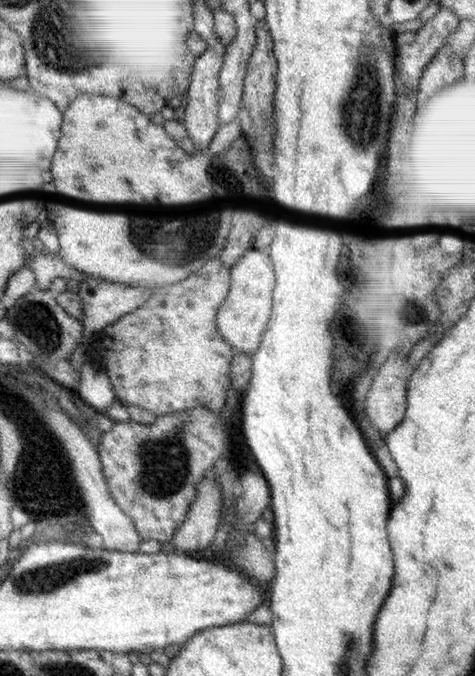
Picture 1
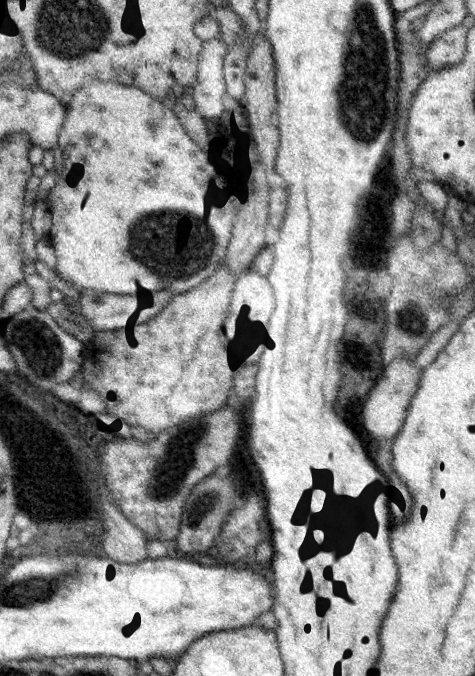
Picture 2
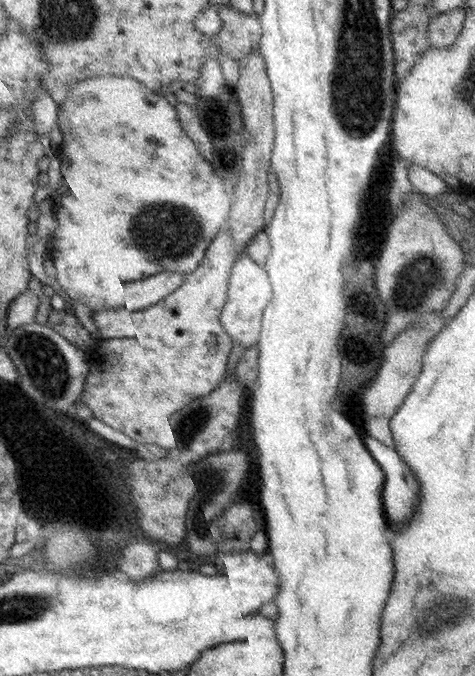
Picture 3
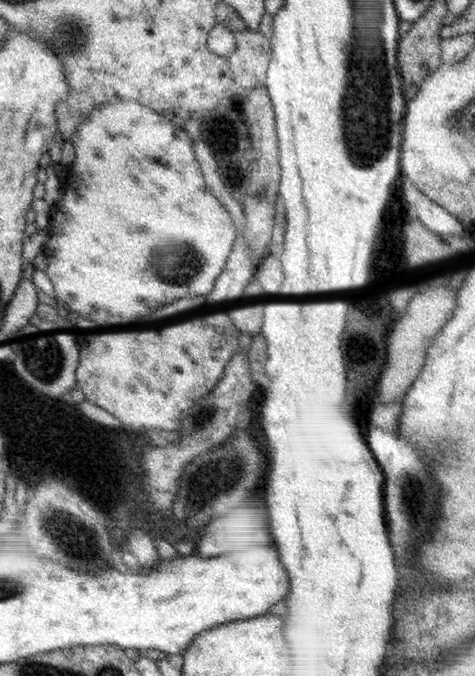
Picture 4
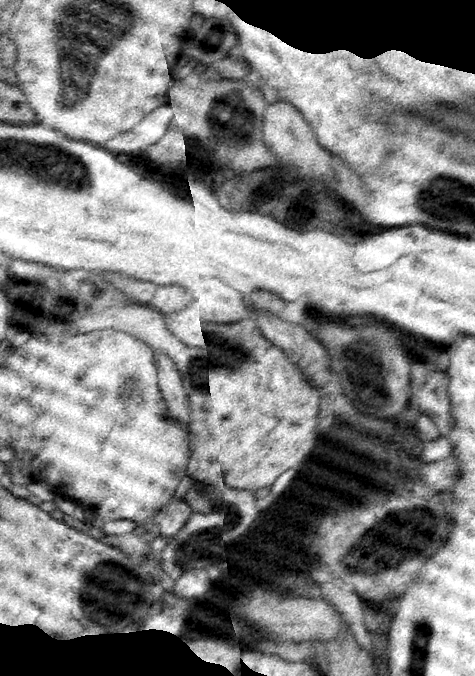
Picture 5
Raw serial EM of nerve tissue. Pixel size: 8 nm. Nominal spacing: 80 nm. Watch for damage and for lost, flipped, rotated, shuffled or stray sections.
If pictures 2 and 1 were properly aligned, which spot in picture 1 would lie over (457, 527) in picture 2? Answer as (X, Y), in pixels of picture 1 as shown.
(458, 517)

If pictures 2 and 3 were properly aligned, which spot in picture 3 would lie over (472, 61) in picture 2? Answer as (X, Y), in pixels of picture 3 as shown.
(467, 50)

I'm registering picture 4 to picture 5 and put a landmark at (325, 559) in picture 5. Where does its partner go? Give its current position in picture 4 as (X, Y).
(34, 476)

